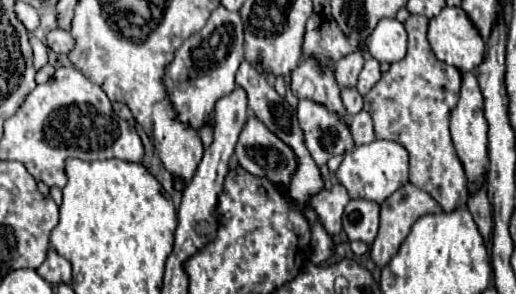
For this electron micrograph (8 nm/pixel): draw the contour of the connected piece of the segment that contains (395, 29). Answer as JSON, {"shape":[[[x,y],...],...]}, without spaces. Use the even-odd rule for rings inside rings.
{"shape":[[[383,18],[369,38],[369,54],[379,62],[399,62],[407,54],[407,32],[399,20]]]}

